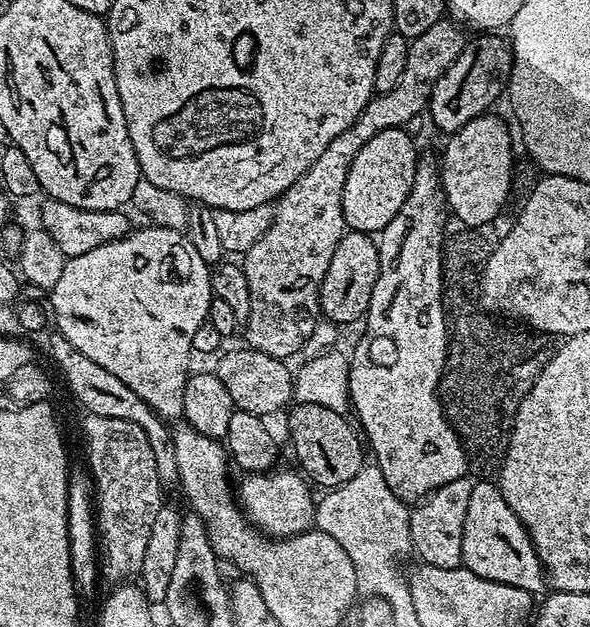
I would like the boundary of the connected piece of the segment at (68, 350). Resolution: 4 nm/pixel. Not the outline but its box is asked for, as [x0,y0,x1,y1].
[46,337,180,491]

